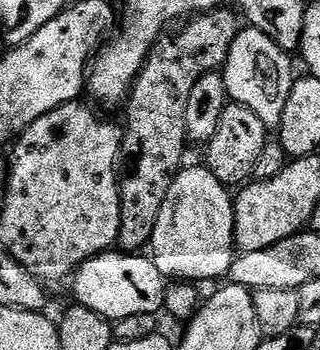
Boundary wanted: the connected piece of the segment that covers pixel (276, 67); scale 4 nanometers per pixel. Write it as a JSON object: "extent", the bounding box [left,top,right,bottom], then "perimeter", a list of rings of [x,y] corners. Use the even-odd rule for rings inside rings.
{"extent":[223,28,295,128],"perimeter":[[[252,28],[238,29],[235,40],[229,49],[229,55],[223,67],[225,87],[230,99],[238,106],[245,106],[266,128],[280,127],[283,108],[287,108],[287,96],[295,81],[293,62],[290,55],[271,36]]]}

